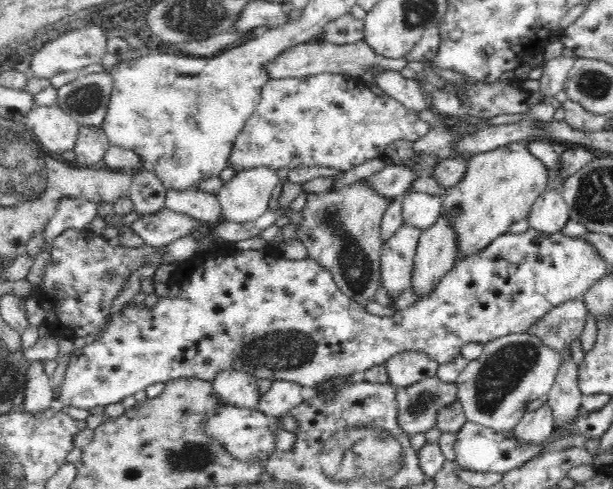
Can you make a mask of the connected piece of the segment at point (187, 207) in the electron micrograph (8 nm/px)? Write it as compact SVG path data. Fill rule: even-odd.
M193 188L181 191L169 190L166 193L165 205L171 211L188 215L210 225L223 216L218 196Z

